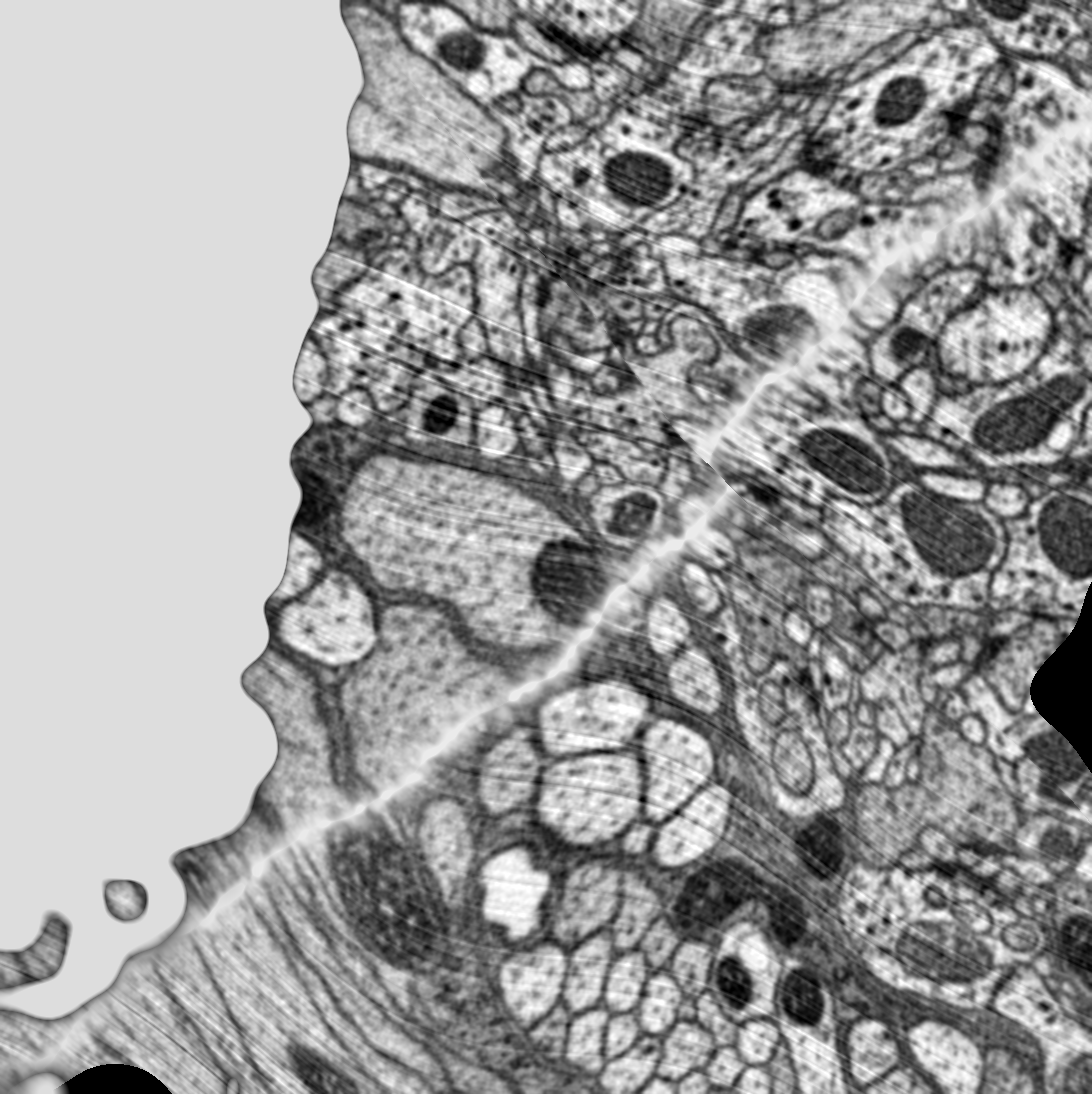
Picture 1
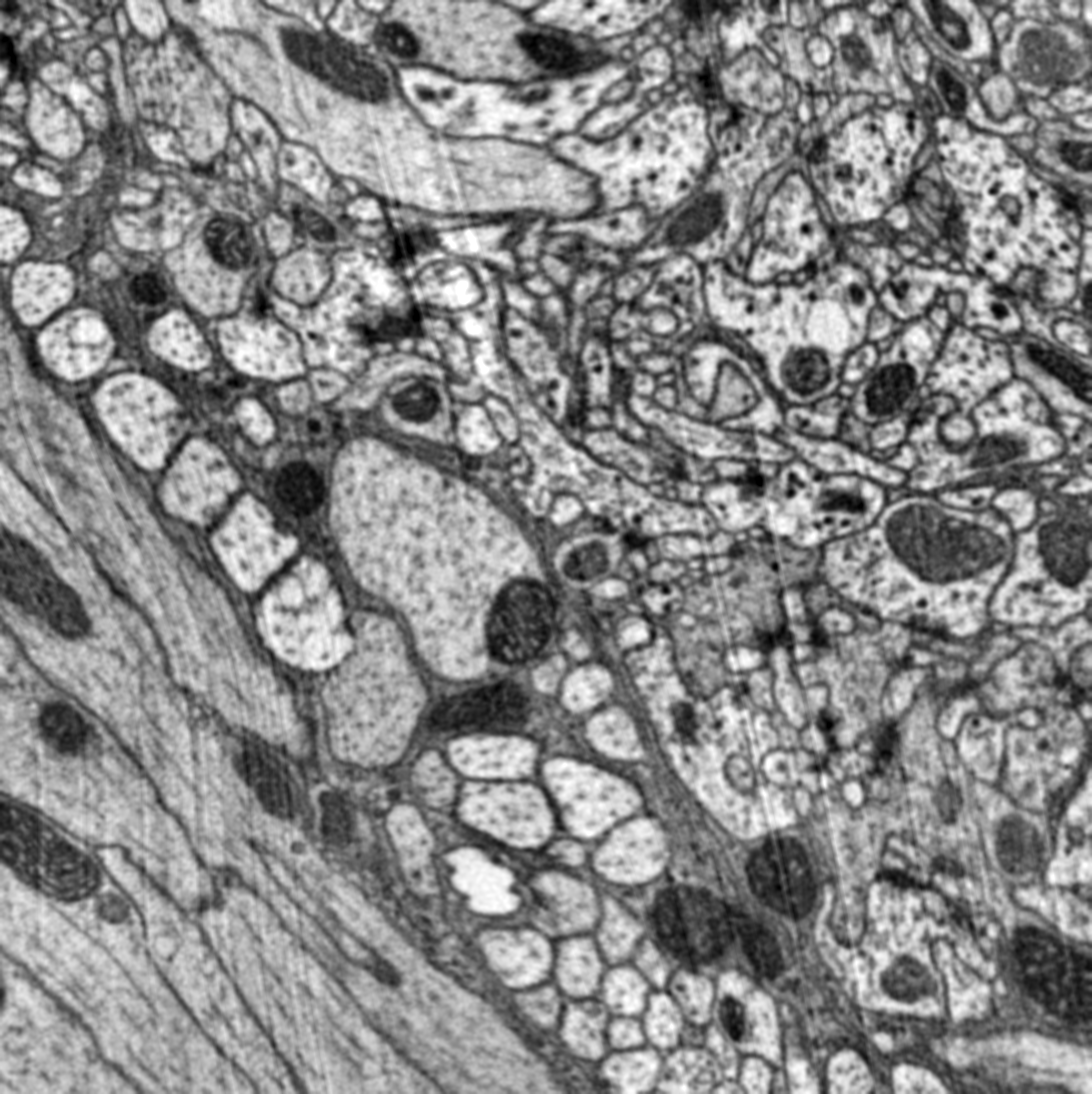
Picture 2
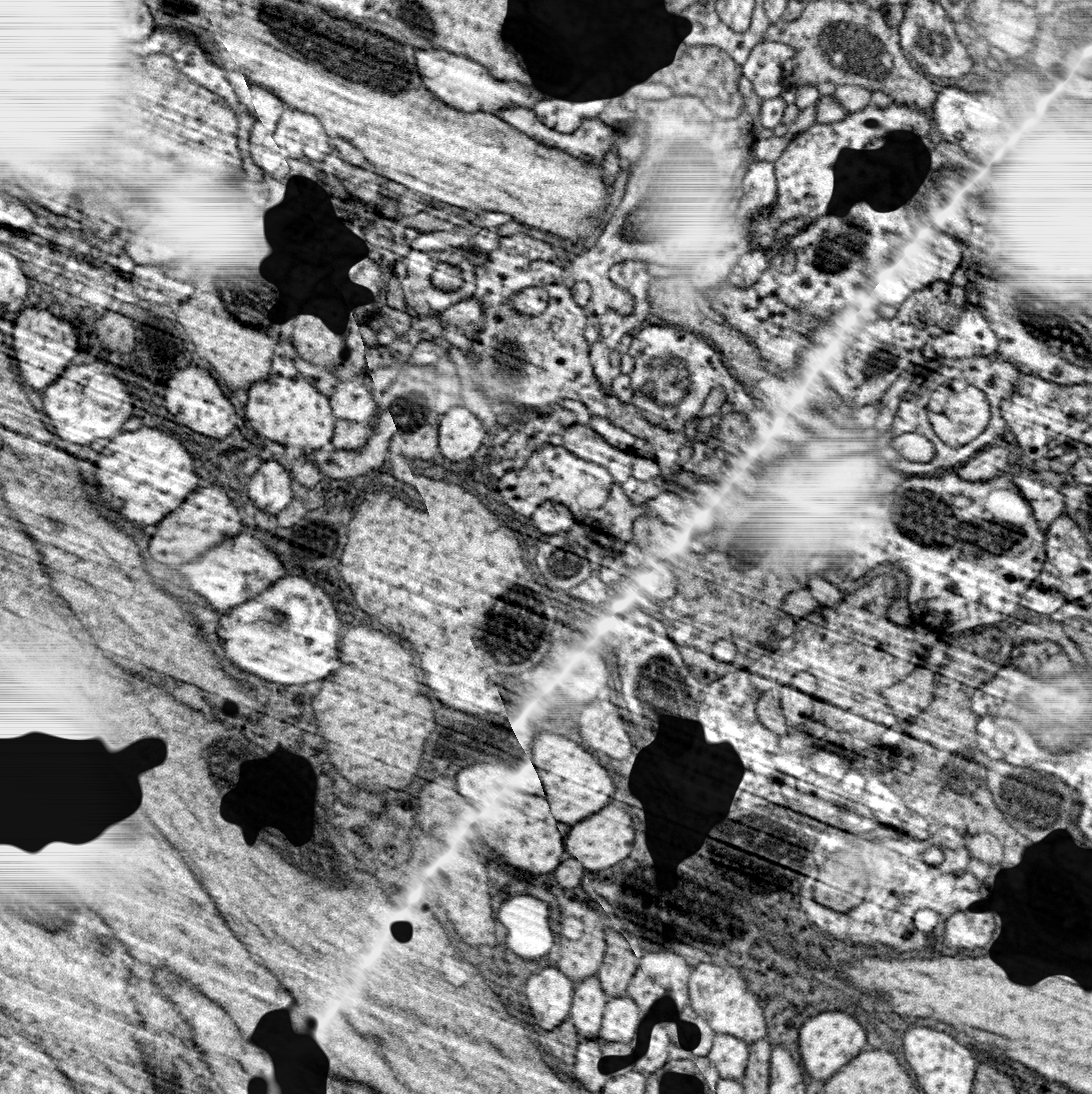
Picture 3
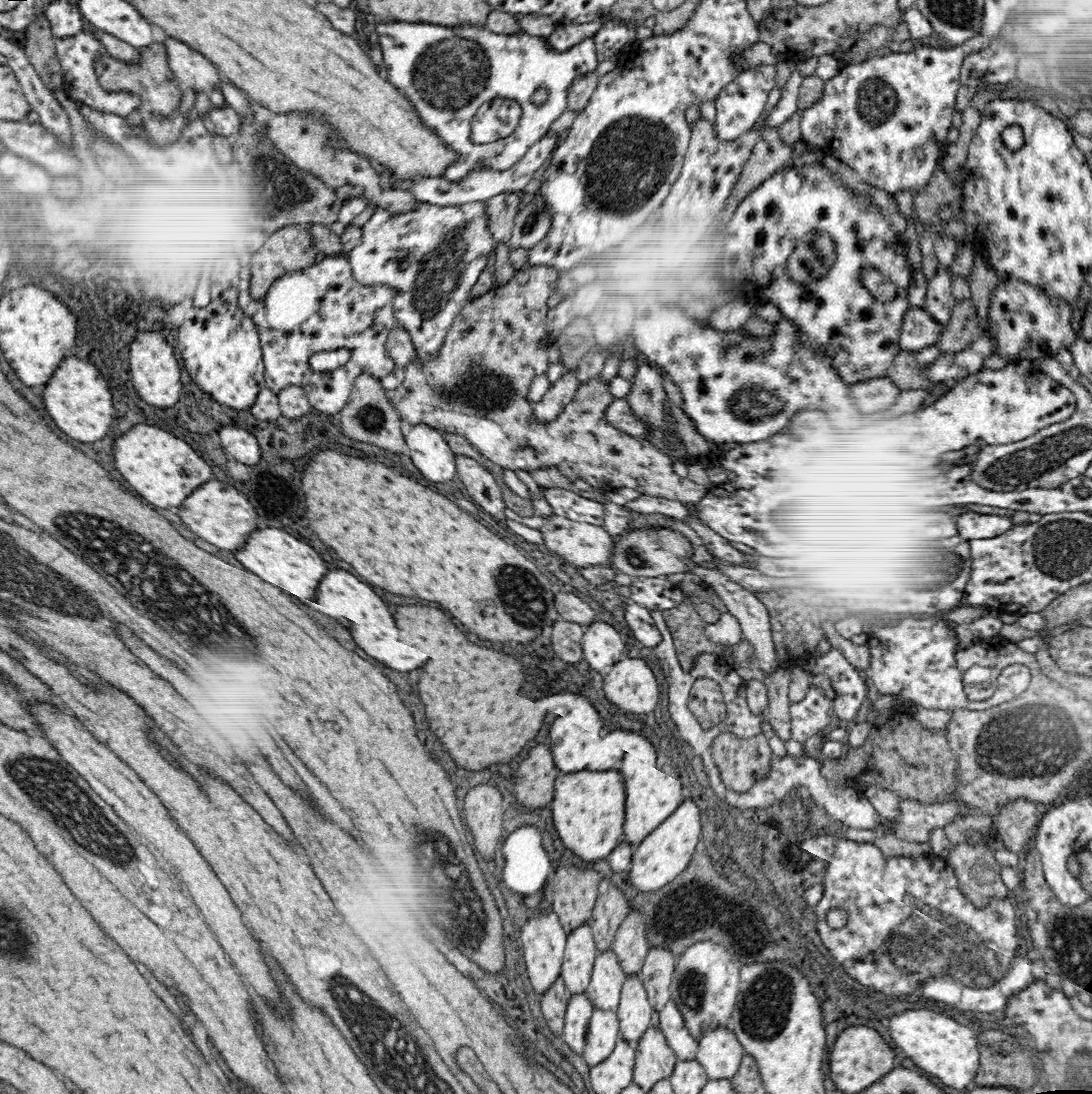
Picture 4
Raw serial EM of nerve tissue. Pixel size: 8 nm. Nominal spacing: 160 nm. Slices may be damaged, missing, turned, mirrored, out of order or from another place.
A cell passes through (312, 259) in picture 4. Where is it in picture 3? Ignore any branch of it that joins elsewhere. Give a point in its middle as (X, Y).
(321, 332)

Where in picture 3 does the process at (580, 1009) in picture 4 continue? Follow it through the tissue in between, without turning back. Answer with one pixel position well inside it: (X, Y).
(590, 1069)

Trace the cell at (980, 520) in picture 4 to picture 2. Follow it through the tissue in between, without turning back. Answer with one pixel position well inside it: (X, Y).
(1021, 506)

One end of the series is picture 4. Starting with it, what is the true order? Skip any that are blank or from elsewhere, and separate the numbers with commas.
4, 1, 2, 3

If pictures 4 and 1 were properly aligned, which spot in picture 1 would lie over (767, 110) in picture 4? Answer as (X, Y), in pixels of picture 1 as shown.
(778, 136)

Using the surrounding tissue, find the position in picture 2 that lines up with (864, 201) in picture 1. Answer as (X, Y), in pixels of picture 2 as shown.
(857, 237)

